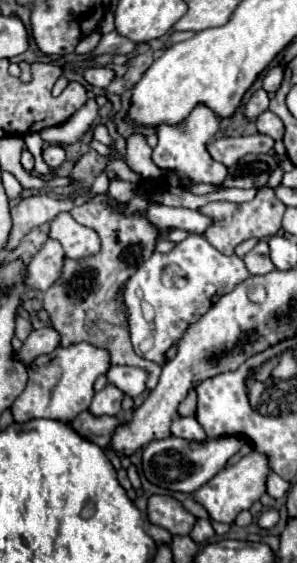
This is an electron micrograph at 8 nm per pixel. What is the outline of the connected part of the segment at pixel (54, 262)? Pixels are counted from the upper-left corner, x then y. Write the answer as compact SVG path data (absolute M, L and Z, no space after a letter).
M48 239L28 263L24 285L34 291L46 291L58 277L64 261L64 249L58 241Z

